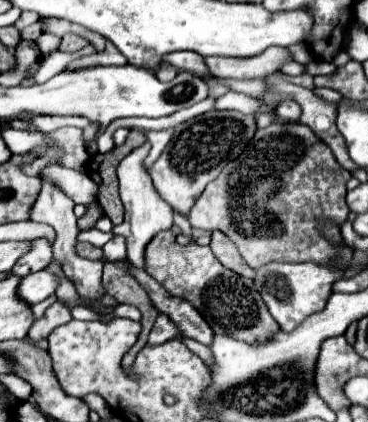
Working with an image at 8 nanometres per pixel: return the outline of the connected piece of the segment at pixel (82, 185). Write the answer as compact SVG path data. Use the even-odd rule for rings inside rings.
M46 165L38 173L38 179L54 183L54 187L62 189L62 193L66 193L74 203L88 205L96 201L96 183L82 171L66 169L60 165Z

